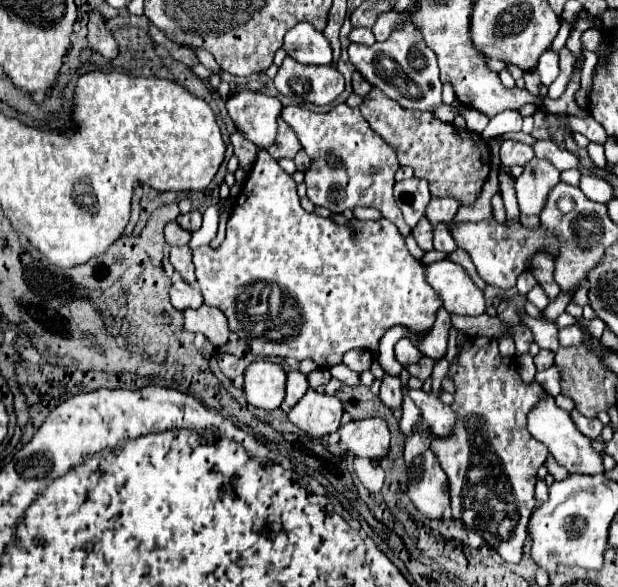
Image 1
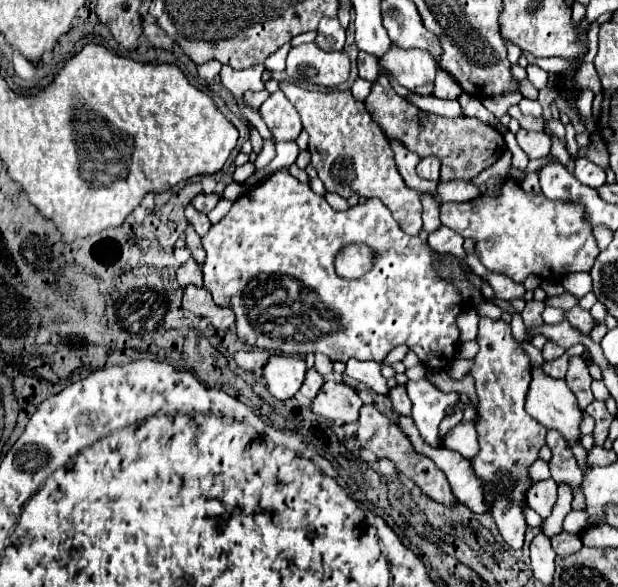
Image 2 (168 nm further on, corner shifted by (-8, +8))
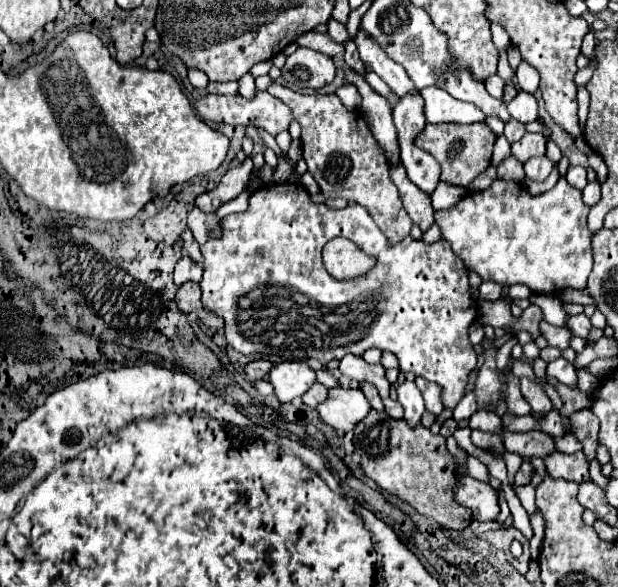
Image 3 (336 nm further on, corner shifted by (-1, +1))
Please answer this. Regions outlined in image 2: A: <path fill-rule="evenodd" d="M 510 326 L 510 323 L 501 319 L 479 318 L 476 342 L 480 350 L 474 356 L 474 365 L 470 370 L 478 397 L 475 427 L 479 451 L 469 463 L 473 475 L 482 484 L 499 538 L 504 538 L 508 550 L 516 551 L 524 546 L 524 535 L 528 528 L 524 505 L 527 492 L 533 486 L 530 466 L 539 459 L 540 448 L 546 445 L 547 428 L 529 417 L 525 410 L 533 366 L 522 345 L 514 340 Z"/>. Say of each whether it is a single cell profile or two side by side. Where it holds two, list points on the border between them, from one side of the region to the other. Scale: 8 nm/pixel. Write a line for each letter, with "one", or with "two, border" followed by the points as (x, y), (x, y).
A: one

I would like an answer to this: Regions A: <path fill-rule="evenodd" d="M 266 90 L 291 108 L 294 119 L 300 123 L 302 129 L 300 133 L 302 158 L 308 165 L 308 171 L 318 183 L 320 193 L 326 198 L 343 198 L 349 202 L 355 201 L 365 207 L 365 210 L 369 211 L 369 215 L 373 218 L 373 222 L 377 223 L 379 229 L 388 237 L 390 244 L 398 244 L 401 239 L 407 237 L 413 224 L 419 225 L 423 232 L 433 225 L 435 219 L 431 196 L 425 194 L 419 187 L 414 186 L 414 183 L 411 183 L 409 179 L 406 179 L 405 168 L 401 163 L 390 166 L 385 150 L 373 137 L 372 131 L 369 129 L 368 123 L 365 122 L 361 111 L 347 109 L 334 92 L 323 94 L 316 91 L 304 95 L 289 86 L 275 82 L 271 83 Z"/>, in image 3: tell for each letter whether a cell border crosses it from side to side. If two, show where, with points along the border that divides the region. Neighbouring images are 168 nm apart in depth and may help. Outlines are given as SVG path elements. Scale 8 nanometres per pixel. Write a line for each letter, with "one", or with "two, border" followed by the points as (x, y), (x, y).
A: two, border (390, 166), (390, 181), (397, 190), (404, 210), (414, 223)

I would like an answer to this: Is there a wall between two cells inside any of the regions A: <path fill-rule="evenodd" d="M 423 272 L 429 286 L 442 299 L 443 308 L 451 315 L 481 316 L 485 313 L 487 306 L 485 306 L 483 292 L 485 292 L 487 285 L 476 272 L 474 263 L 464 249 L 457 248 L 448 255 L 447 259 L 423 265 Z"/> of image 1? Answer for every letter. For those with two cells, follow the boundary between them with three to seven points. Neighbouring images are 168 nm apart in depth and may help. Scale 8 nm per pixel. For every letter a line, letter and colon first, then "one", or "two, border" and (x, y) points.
A: two, border (447, 259), (450, 258), (456, 262), (482, 292)

